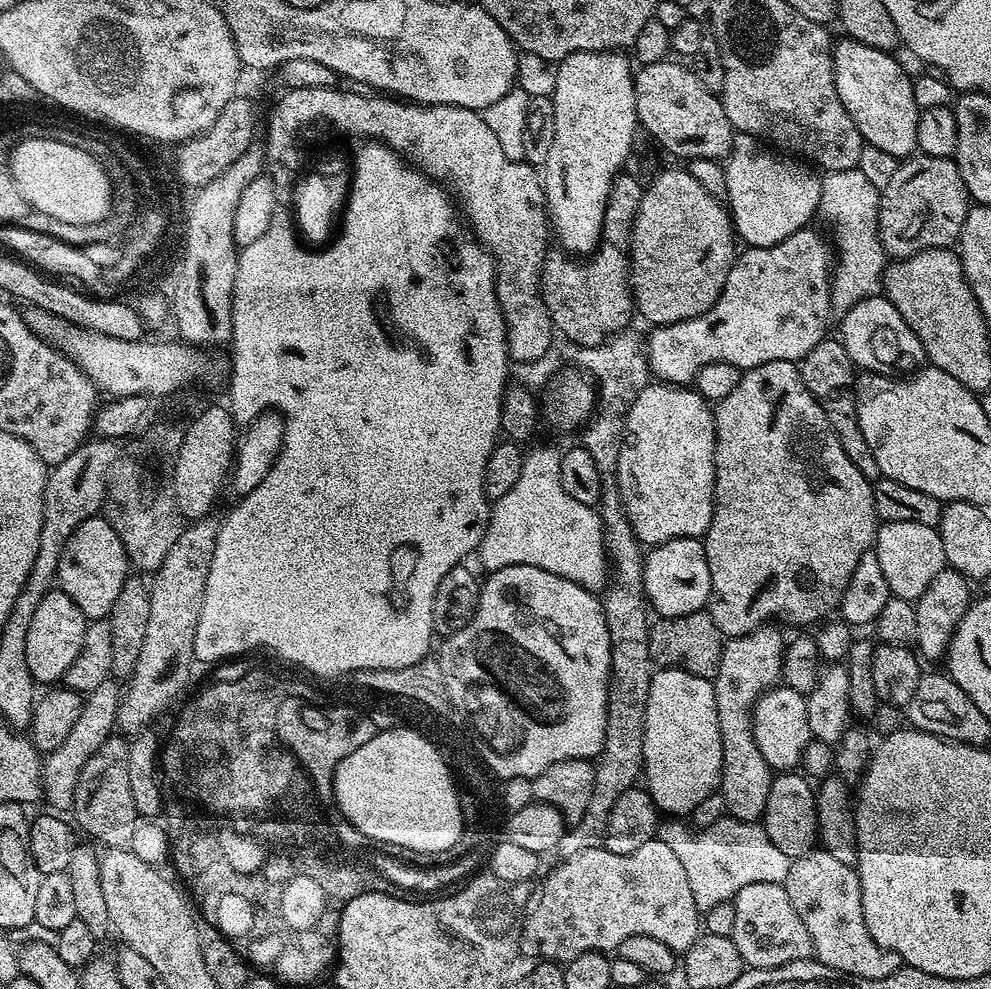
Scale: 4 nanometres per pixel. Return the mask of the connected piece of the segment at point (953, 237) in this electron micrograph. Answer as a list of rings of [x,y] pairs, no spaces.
[[[913,154],[897,164],[900,165],[893,170],[892,177],[879,189],[878,230],[885,253],[903,258],[931,248],[951,249],[960,239],[970,207],[955,159]]]

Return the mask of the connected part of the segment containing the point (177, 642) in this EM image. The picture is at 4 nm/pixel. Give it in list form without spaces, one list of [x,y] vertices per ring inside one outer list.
[[[209,514],[202,520],[193,520],[181,530],[172,552],[150,580],[150,622],[146,622],[146,639],[142,654],[127,681],[120,697],[116,728],[129,737],[136,738],[167,710],[172,699],[183,690],[191,678],[194,665],[194,634],[202,614],[206,594],[206,578],[214,558],[214,546],[220,533],[221,521]]]

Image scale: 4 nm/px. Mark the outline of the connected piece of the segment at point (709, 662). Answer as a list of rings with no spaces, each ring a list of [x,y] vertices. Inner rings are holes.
[[[707,610],[681,616],[661,616],[651,621],[648,630],[648,653],[657,669],[677,668],[711,681],[718,674],[725,643],[725,637],[720,635]]]

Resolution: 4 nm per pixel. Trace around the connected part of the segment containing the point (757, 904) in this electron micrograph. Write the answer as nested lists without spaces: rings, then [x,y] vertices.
[[[755,882],[754,885],[744,886],[738,890],[731,903],[734,906],[734,930],[731,938],[748,968],[777,968],[790,962],[809,959],[813,955],[810,930],[806,930],[802,918],[798,918],[783,884]]]

